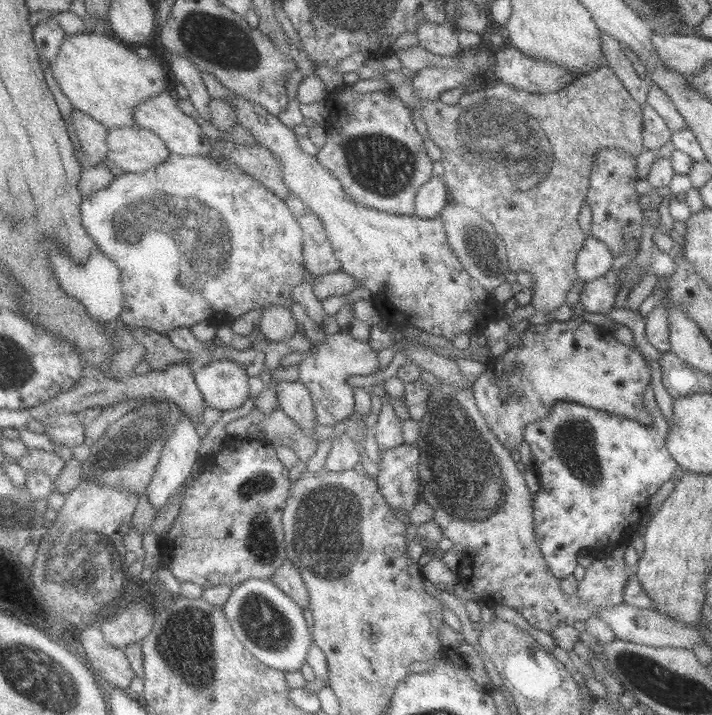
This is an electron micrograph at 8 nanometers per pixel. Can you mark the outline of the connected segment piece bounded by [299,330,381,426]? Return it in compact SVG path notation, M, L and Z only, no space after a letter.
M343 330L337 334L328 334L325 340L314 344L314 351L307 352L306 359L299 364L300 380L312 391L322 425L334 426L357 412L357 398L348 378L358 374L380 373L380 360L378 350L372 343L359 340Z

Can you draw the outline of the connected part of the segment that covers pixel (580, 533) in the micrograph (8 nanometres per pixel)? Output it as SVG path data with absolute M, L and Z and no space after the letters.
M648 388L648 390L645 390L644 392L644 406L646 406L646 410L654 416L654 423L652 423L652 425L644 425L622 415L612 414L603 410L584 406L577 402L558 401L553 406L553 409L548 416L530 423L525 428L525 441L530 445L534 454L534 465L532 469L540 479L539 490L534 494L535 498L533 499L536 540L538 541L540 552L542 552L542 556L544 557L550 572L556 578L563 579L575 573L575 570L580 566L578 564L578 552L580 552L582 548L599 551L606 548L614 549L623 544L630 543L632 536L641 530L642 526L640 523L648 515L650 496L656 494L660 486L672 478L672 474L678 473L680 467L675 462L674 458L672 458L666 444L666 437L668 436L669 431L668 422L664 415L662 415L658 403L656 403L652 388Z

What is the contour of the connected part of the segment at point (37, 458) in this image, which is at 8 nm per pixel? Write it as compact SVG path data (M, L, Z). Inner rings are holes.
M29 448L28 453L18 459L18 464L27 474L42 472L49 475L55 485L67 469L67 462L62 456L58 456L55 451L40 449Z

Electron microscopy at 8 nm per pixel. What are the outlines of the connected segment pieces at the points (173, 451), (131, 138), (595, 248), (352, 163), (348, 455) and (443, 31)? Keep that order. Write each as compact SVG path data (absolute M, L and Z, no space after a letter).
M182 411L182 421L176 429L175 436L167 442L164 447L164 454L151 485L148 488L150 501L154 503L154 507L158 510L164 508L168 504L168 500L178 493L178 491L188 482L188 479L193 476L194 470L201 457L201 446L203 445L203 432L198 430L196 423L188 417L186 411Z
M140 127L110 129L110 159L123 171L146 173L172 156L171 148L159 134Z
M588 237L584 243L577 257L575 270L581 280L591 281L610 271L614 257L609 247L596 238Z
M333 88L332 93L329 97L332 118L336 116L338 120L332 120L330 135L327 137L330 142L319 152L324 166L340 179L348 194L360 205L384 213L415 216L419 190L432 178L432 158L422 144L422 136L414 126L412 112L406 108L406 103L387 90L362 94L350 88Z
M346 431L334 438L332 450L326 461L327 469L343 472L353 470L362 462L362 448Z
M420 21L416 36L421 47L440 56L454 57L462 48L458 34L449 24Z

